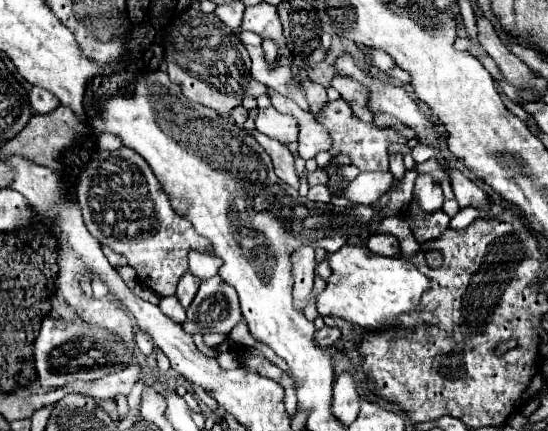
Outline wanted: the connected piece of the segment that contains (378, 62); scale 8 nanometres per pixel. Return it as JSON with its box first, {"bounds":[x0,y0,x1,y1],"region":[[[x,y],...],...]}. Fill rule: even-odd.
{"bounds":[372,49,396,71],"region":[[[378,49],[372,51],[372,63],[374,63],[378,69],[382,69],[382,71],[390,71],[390,69],[394,69],[394,65],[396,65],[390,55],[386,55],[386,53],[378,51]]]}

